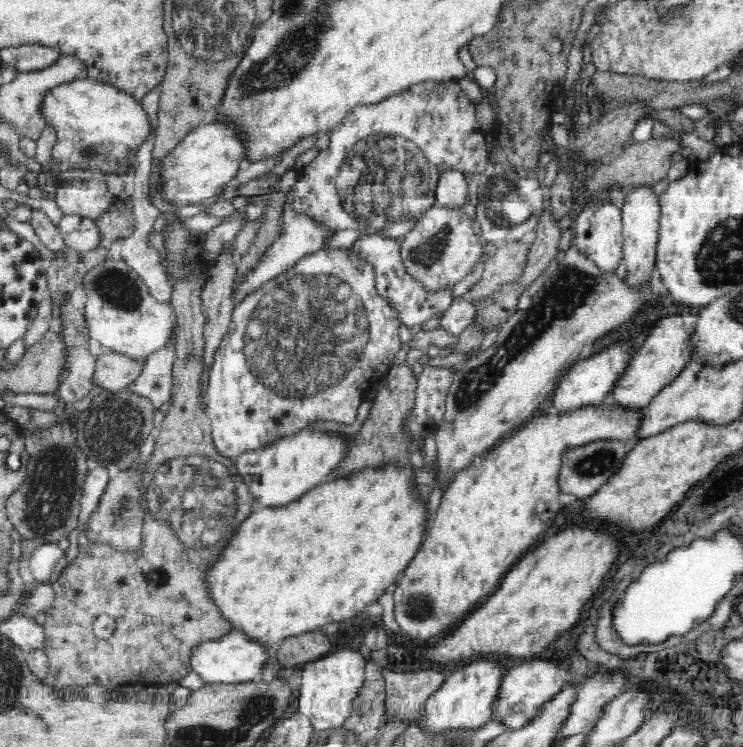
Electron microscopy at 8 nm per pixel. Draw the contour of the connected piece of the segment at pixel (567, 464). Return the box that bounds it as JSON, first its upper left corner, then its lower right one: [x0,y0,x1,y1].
[558,439,633,498]

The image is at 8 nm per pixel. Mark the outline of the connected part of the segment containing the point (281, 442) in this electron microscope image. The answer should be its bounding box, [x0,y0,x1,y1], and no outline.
[234,427,356,507]

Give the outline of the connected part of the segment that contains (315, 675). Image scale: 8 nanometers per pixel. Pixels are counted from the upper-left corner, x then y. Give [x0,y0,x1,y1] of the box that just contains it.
[298,649,366,730]

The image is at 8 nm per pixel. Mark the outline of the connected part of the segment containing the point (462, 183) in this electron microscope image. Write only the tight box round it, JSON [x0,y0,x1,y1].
[436,170,468,209]

